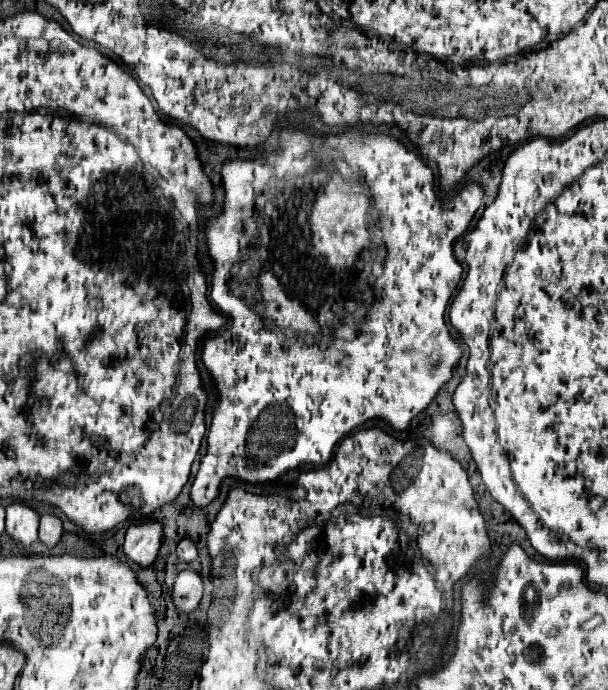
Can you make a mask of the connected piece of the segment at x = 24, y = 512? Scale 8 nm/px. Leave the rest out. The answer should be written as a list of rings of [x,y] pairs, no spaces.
[[[22,503],[6,507],[6,533],[22,547],[32,547],[38,543],[38,513]]]

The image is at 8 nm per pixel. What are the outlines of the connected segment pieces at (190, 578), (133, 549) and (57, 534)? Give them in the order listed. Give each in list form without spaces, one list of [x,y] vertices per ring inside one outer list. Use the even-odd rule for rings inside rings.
[[[186,569],[176,575],[172,589],[172,603],[180,613],[190,613],[198,607],[202,599],[202,577],[200,573]]]
[[[146,523],[146,525],[132,525],[126,533],[124,553],[140,567],[150,567],[158,555],[162,539],[162,525],[160,523]]]
[[[54,515],[40,517],[40,541],[48,549],[58,547],[62,541],[62,535],[64,535],[64,529],[62,529],[62,521],[58,517],[54,517]]]

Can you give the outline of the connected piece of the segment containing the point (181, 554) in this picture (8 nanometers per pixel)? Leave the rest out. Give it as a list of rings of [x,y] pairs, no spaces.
[[[182,539],[176,547],[176,555],[178,559],[186,561],[186,563],[192,563],[196,559],[196,545],[192,539]]]

